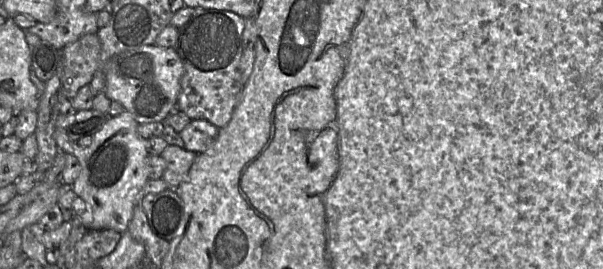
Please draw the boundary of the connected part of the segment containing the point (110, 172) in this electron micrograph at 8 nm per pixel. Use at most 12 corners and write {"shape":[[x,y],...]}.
{"shape":[[123,111],[77,157],[73,216],[91,230],[128,230],[148,180],[148,139]]}

